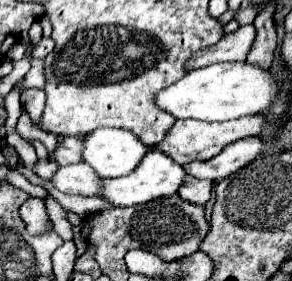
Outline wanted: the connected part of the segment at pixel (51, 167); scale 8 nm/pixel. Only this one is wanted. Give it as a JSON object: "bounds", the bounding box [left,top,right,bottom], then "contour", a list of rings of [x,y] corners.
{"bounds":[35,160,57,180],"contour":[[[55,160],[37,162],[35,164],[35,174],[41,176],[41,178],[49,178],[51,180],[51,176],[55,176],[55,172],[57,172],[57,162]]]}

